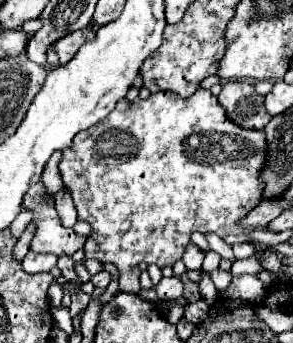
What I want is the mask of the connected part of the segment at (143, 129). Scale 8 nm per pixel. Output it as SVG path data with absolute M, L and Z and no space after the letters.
M197 89L191 97L181 99L179 95L171 93L171 91L161 91L161 93L153 93L147 99L135 99L135 101L127 101L121 99L119 105L111 111L111 115L107 117L107 121L101 121L99 125L95 125L95 129L87 129L87 133L79 133L79 137L75 137L71 149L63 151L63 159L59 163L59 171L61 171L61 179L65 183L65 189L71 193L75 207L77 207L77 215L79 219L87 221L91 225L91 234L84 245L85 259L83 262L75 264L75 271L78 278L82 282L88 282L91 278L84 263L87 259L99 259L103 263L113 263L119 270L121 278L119 278L120 292L138 294L140 291L139 277L141 270L138 268L141 261L145 263L155 263L157 267L165 267L165 265L173 265L177 259L181 259L185 245L191 241L191 233L193 231L213 231L219 237L227 237L227 235L239 235L239 227L237 221L241 217L245 217L257 203L259 203L259 165L263 165L263 149L265 149L265 141L263 141L263 131L245 131L239 129L235 123L231 123L223 111L223 107L217 103L217 97L213 97L209 91L205 89Z

